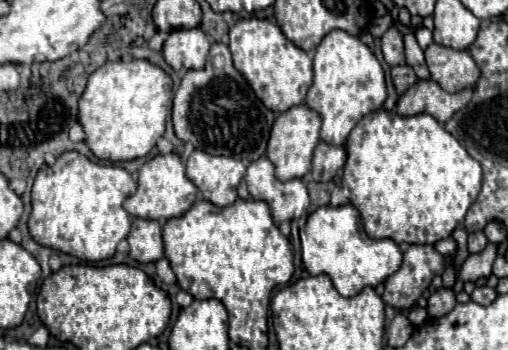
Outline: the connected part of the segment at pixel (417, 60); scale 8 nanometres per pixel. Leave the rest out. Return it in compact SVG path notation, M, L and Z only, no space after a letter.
M398 23L398 29L404 33L404 43L406 43L406 63L414 69L414 73L418 75L418 79L428 79L430 77L430 71L426 67L426 61L424 61L424 51L420 49L420 45L416 43L416 37L414 37L414 31L400 25Z

